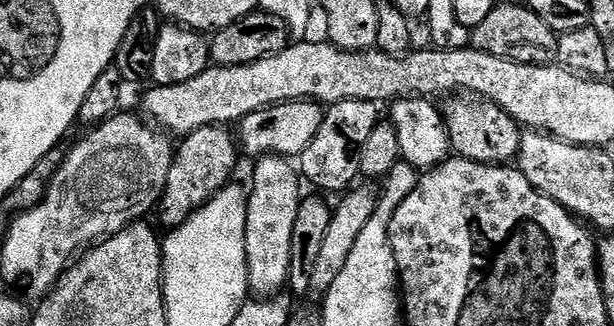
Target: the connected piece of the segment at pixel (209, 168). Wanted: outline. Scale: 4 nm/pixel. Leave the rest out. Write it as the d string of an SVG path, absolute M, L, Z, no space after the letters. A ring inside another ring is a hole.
M202 126L177 143L174 163L168 172L168 184L162 193L162 201L156 215L166 228L183 226L190 217L209 203L210 199L221 195L226 181L234 174L240 159L240 146L233 133L226 126Z

